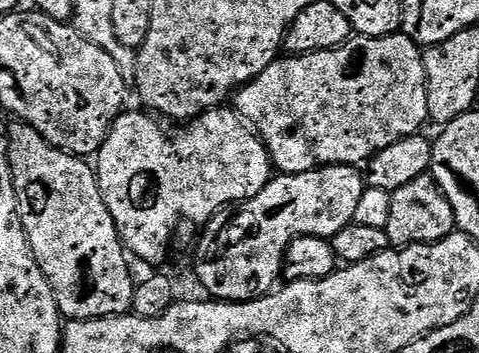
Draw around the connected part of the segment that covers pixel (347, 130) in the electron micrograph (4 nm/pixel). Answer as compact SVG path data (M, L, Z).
M410 34L382 35L376 39L355 37L332 51L314 51L286 58L276 58L233 96L234 110L250 126L251 123L255 126L276 172L300 175L316 167L363 165L372 155L404 135L417 135L424 130L423 122L429 110L427 74L423 51Z

